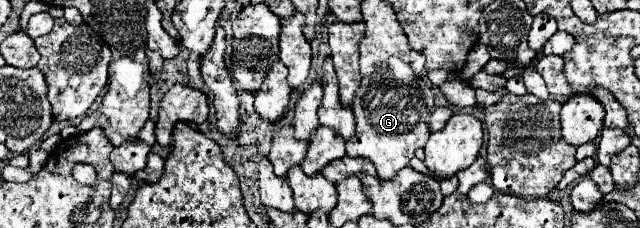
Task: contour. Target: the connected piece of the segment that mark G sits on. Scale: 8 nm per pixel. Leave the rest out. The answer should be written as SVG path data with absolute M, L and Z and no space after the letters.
M399 58L387 60L387 68L375 76L363 76L359 92L355 92L355 136L347 142L347 156L365 156L375 168L377 176L389 180L397 170L405 168L413 158L413 152L429 140L429 114L435 108L435 94L431 84L415 76L411 66Z

